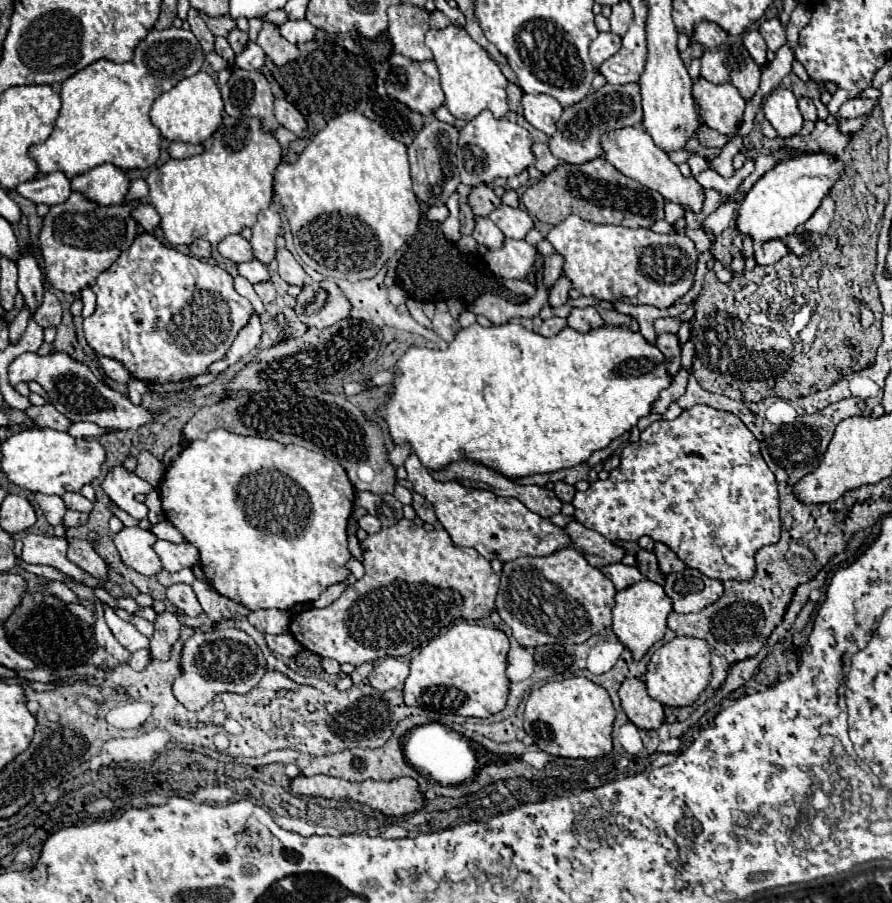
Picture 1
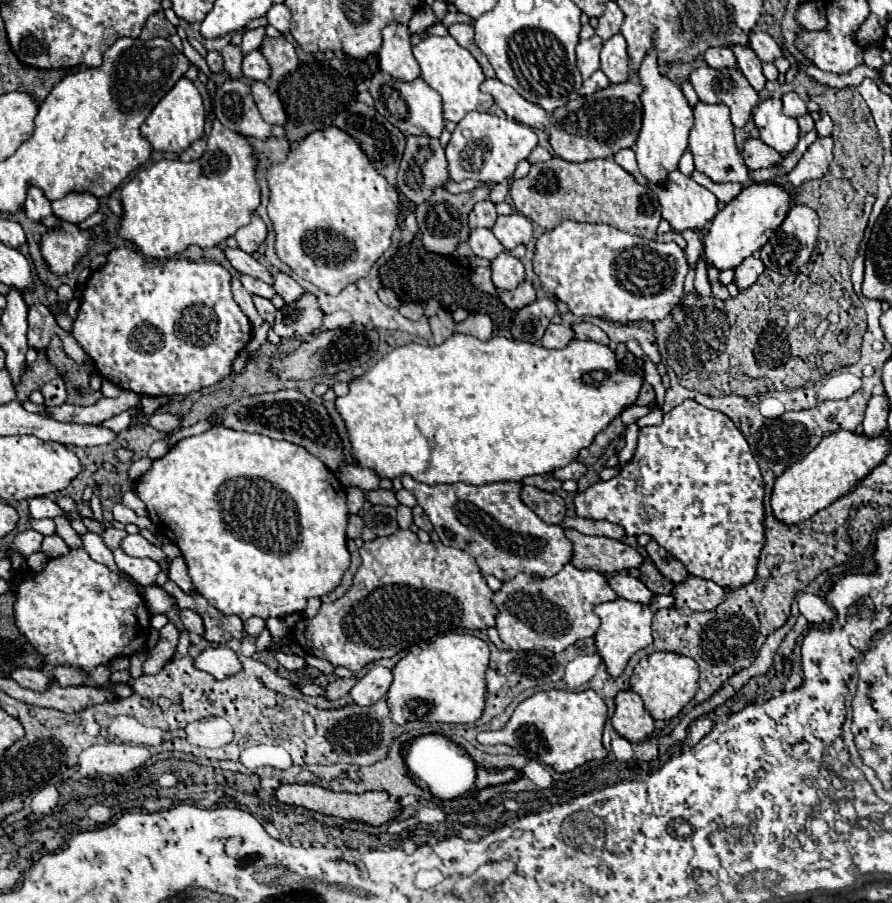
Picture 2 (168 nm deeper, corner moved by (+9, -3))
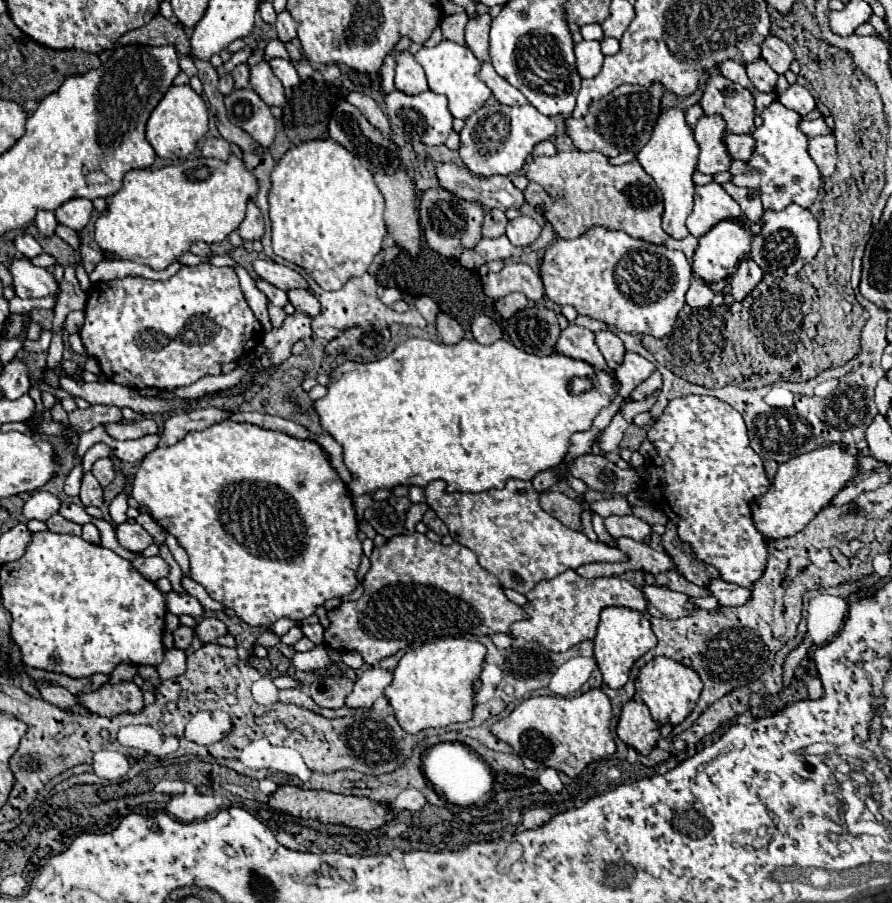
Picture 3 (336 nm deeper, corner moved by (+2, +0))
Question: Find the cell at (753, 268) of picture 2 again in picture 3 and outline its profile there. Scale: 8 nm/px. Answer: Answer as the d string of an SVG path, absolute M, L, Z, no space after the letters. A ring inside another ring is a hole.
M743 260L743 264L739 266L739 270L731 276L731 294L735 300L743 300L763 278L763 270L751 260Z

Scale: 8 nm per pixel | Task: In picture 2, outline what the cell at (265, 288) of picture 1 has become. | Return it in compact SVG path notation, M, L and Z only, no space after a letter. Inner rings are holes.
M254 297L254 305L256 305L256 309L258 309L260 317L272 325L272 321L274 321L274 315L276 315L276 309L274 309L274 305L272 305L268 299L262 299L262 297Z

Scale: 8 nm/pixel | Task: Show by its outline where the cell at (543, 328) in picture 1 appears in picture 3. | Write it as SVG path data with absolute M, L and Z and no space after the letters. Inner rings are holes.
M569 324L559 340L557 340L557 346L555 350L557 352L563 352L565 356L571 356L571 358L577 358L577 360L587 360L589 364L593 364L595 368L601 368L601 370L611 370L603 358L603 354L599 352L599 348L595 348L595 336L591 330L583 328L583 326L577 326L577 324Z

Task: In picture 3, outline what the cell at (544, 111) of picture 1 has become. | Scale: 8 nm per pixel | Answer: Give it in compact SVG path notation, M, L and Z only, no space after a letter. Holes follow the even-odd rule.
M483 64L481 72L479 72L479 78L493 90L493 96L501 104L507 104L507 106L523 106L523 104L527 104L527 98L515 86L511 86L505 78L501 78L491 64Z

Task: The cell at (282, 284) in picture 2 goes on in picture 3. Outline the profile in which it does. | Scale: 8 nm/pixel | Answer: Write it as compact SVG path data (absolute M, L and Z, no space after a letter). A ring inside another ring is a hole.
M303 288L287 290L287 296L297 312L307 312L309 316L317 316L321 310L319 300L315 300L315 296L309 290L303 290Z

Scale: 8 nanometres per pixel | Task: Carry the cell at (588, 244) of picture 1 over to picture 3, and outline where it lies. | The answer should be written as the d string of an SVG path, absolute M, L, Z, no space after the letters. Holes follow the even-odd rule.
M591 226L575 240L557 238L551 246L547 246L541 264L545 294L555 304L571 304L579 314L601 320L607 326L615 326L623 332L653 334L655 338L663 338L671 332L679 310L685 306L685 292L689 290L691 278L691 264L681 250L669 250L667 246L637 240L621 230L609 230L603 226Z

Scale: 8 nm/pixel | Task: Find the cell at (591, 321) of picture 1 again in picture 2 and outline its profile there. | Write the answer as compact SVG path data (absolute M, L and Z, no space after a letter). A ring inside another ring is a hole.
M582 321L582 323L574 325L572 329L574 329L574 333L576 333L576 339L582 339L582 341L596 341L596 343L610 345L608 335L606 335L600 327L596 327L596 325L588 323L588 321Z

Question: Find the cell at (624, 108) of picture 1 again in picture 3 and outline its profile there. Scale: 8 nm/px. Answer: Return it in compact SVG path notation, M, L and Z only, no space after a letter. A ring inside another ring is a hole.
M653 82L651 86L637 86L637 84L623 84L615 88L611 94L599 98L589 106L589 112L581 118L569 116L565 120L565 130L567 136L573 140L577 150L597 150L603 152L605 156L617 156L625 150L639 152L643 144L651 136L651 128L655 126L655 120L661 112L659 102L663 96L663 84ZM631 124L633 124L633 136L631 136Z

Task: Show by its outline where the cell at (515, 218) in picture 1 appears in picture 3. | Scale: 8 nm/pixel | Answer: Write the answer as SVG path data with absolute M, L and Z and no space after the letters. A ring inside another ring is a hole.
M519 216L515 220L509 220L505 234L507 234L507 238L511 240L513 246L521 248L521 246L533 244L539 238L541 226L531 216Z

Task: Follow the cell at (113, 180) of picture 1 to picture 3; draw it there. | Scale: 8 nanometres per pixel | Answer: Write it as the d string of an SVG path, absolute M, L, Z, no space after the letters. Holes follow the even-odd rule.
M73 198L65 204L61 204L59 210L55 210L55 216L57 216L59 224L71 226L73 230L81 230L89 222L91 212L93 212L93 202L91 200Z

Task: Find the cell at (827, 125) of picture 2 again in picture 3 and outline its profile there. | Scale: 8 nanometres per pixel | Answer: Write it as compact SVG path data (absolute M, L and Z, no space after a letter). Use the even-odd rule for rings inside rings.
M817 118L817 120L811 120L811 122L801 122L801 128L803 132L809 136L809 138L815 138L815 136L821 136L821 134L831 134L833 130L825 124L825 118Z

